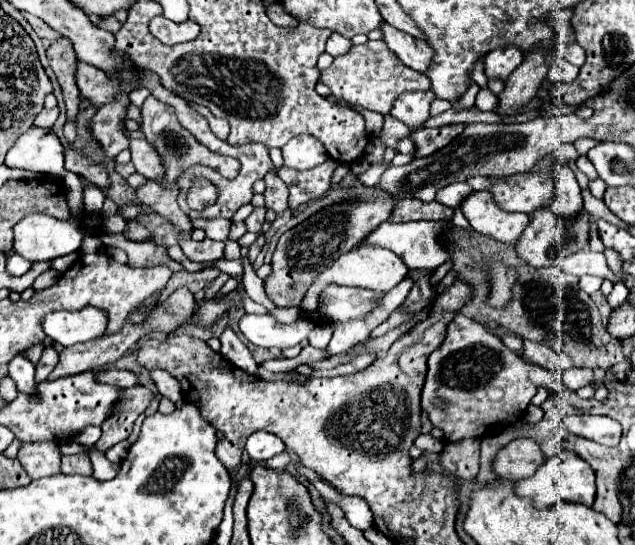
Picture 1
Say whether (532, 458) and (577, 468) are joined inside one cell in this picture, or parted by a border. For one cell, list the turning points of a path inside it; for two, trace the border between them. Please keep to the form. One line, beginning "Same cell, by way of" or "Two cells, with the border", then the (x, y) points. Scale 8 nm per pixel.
Two cells, with the border (515, 481), (523, 480), (524, 478), (529, 478), (530, 476), (533, 476), (536, 473), (536, 470), (542, 465), (542, 462), (544, 462), (545, 459)

